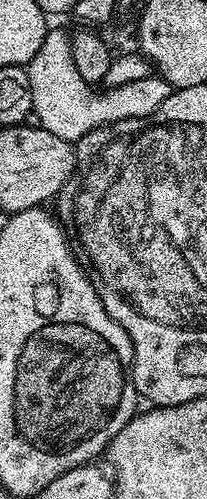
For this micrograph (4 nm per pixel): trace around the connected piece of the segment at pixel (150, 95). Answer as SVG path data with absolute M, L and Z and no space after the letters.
M55 27L48 28L45 43L41 43L37 55L33 55L25 68L29 75L29 88L33 91L33 117L39 128L57 135L57 139L72 143L82 142L87 134L105 125L147 118L173 92L171 84L158 75L137 79L116 89L96 91L81 79L73 63L68 34L58 33Z

